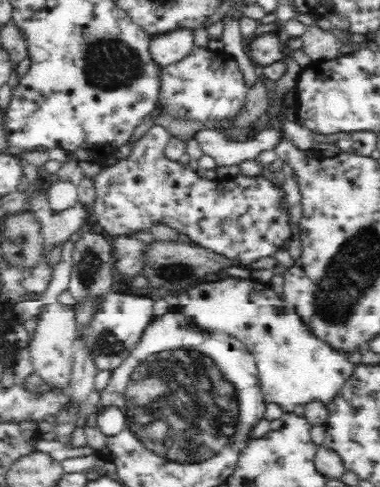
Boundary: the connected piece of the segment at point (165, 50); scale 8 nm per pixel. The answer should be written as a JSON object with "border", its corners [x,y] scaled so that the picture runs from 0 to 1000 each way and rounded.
{"border":[[[471,60],[400,76],[392,103],[408,129],[429,140],[497,115],[513,97],[508,68],[503,60]]]}

